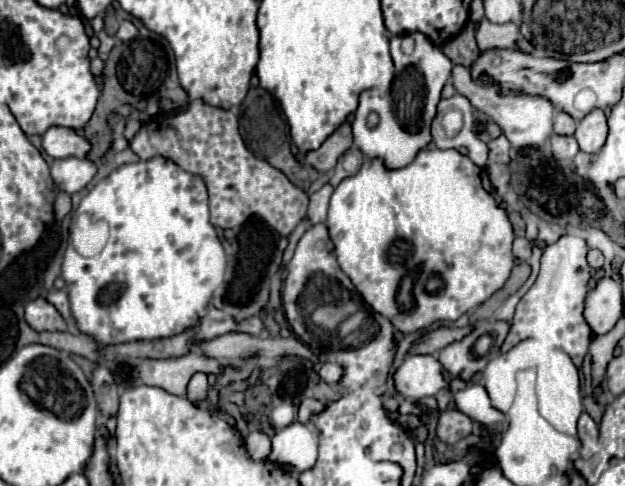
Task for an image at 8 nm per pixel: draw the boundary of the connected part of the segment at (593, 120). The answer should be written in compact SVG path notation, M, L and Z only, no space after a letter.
M601 110L589 112L589 116L585 116L577 124L575 140L579 144L579 150L583 150L587 154L599 152L603 148L605 140L607 140L607 118L605 118L605 112L601 112Z

